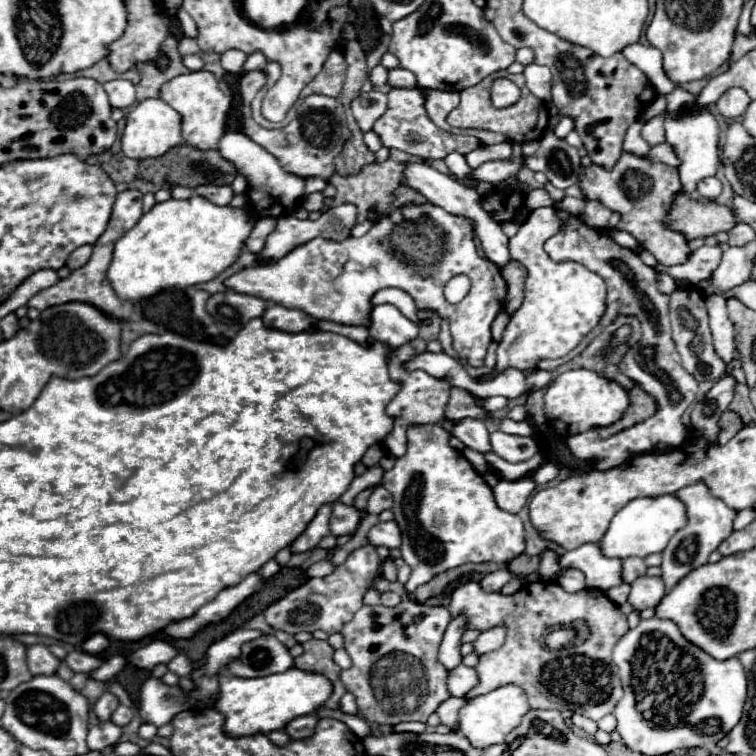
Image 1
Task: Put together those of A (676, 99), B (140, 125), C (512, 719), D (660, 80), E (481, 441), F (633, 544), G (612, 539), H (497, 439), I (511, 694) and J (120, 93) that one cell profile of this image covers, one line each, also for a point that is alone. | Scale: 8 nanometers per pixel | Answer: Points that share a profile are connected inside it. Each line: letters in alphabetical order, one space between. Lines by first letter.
A
B
C I
D
E
F G
H
J

